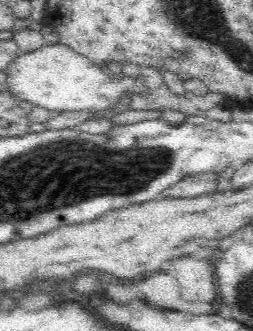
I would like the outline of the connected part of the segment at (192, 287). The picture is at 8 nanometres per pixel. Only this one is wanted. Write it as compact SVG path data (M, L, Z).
M177 257L169 263L161 263L161 271L178 281L179 295L186 302L215 303L219 296L213 284L213 266L191 257Z

